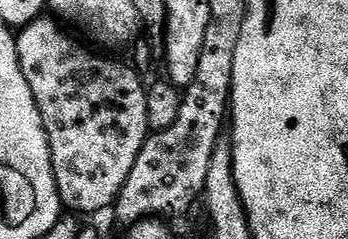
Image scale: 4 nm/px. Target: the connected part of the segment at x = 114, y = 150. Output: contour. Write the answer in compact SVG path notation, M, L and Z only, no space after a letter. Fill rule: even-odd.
M41 17L30 21L25 27L19 28L16 35L16 52L18 53L18 65L22 69L22 77L26 77L26 85L30 85L30 93L34 93L34 101L38 105L38 113L42 117L42 125L46 129L46 137L52 154L52 168L54 169L54 181L60 194L61 204L69 212L77 216L96 215L113 206L116 198L120 196L122 185L126 185L126 177L130 177L130 169L134 169L134 161L138 161L138 153L142 153L142 145L150 134L148 118L146 117L146 83L143 83L141 72L135 66L127 67L116 59L107 59L104 55L95 55L91 46L83 47L74 36L73 32L61 20L55 17Z

